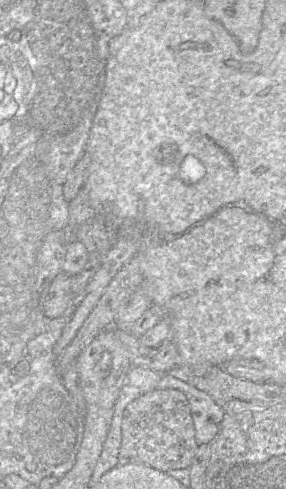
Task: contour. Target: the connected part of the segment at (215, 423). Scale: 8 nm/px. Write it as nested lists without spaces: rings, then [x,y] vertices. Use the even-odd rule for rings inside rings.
[[[169,374],[162,375],[161,380],[157,385],[157,389],[176,389],[182,392],[186,396],[190,406],[196,444],[201,446],[203,444],[210,444],[213,441],[219,432],[220,424],[225,416],[225,412],[209,394]]]

